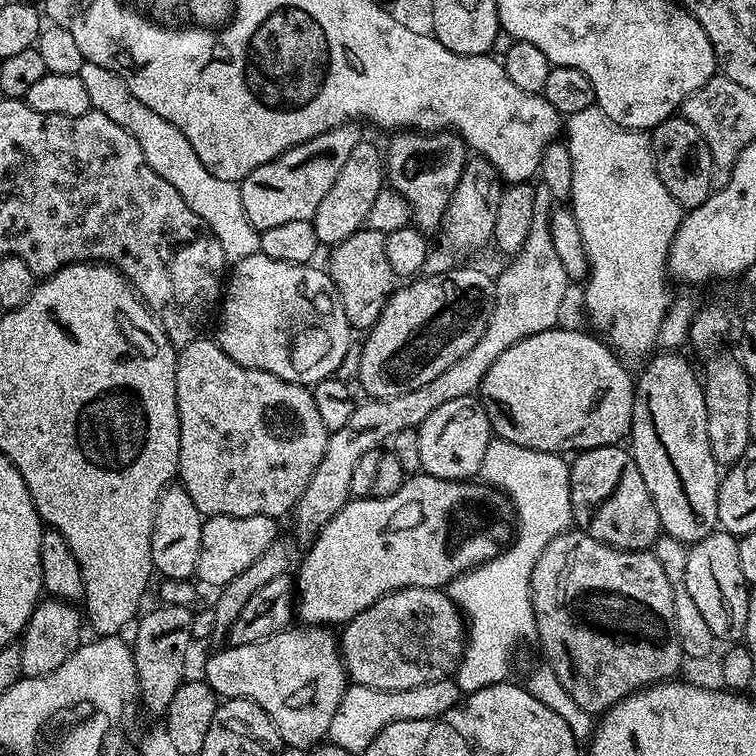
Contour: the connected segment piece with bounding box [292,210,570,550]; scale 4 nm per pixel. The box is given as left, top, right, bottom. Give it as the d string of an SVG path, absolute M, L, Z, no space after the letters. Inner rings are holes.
M537 210L533 214L533 224L530 226L529 236L519 251L509 260L512 261L501 270L500 277L498 275L495 277L496 297L490 314L490 322L482 334L482 338L478 338L478 342L474 342L474 346L470 346L470 350L466 350L466 354L462 354L462 358L458 358L458 362L454 362L454 366L450 366L450 370L442 370L442 374L438 374L438 378L434 378L434 382L430 382L425 388L414 390L410 394L402 394L398 398L389 400L369 399L364 402L368 404L357 403L354 414L350 414L350 422L346 422L346 426L342 426L342 430L329 435L328 445L322 454L322 462L318 462L318 470L314 470L302 498L294 509L296 525L292 528L292 540L300 547L300 550L311 548L320 534L320 529L325 528L336 517L338 510L342 510L348 503L352 496L350 477L354 475L354 466L358 466L358 458L362 458L362 454L377 449L382 440L387 441L396 432L407 428L419 429L420 423L431 412L438 410L438 406L442 406L442 402L454 402L454 398L473 395L479 389L490 368L498 362L498 358L502 358L502 354L506 354L506 350L510 350L512 346L534 334L557 327L559 320L556 319L560 316L560 307L564 304L564 295L568 292L570 281L566 270L562 270L562 258L558 258L558 250L554 250L552 226L547 211L544 213L544 210Z

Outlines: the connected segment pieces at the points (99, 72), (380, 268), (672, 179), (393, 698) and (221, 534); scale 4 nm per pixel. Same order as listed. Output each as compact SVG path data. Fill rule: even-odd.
M86 62L80 68L80 77L82 86L86 86L92 111L106 114L110 122L122 126L122 130L126 130L126 134L130 134L130 138L142 146L142 155L146 157L146 162L150 162L150 170L166 178L166 182L170 182L170 186L182 194L186 206L190 206L190 210L194 210L194 214L198 214L198 218L202 218L202 222L214 230L229 261L235 262L260 251L260 232L252 225L250 218L246 218L246 210L242 210L242 194L237 181L223 180L210 174L210 170L202 166L198 154L194 154L194 146L186 142L186 134L182 134L174 122L166 122L162 114L154 114L150 106L138 102L138 98L130 94L130 86L126 86L124 79L106 70L106 66Z
M364 226L329 251L332 253L328 256L326 271L336 288L335 297L346 314L349 329L367 330L374 327L388 297L397 287L398 278L394 270L390 270L390 264L386 262L384 238L385 233Z
M669 118L651 129L650 137L655 168L661 185L670 190L681 209L691 210L702 206L702 202L706 202L714 191L712 155L702 134L698 134L698 130L694 130L694 126L690 126L686 119Z
M455 679L439 680L433 684L423 684L422 687L398 692L377 692L376 689L370 687L352 684L345 689L338 710L331 719L328 738L331 743L351 750L353 754L360 754L369 748L370 742L386 725L390 725L394 721L430 720L441 716L446 710L452 709L460 703L461 699L462 693Z
M209 516L204 520L202 526L202 540L200 549L198 550L195 575L200 576L199 583L216 584L215 586L223 586L229 584L234 578L238 578L238 574L242 574L242 570L247 570L249 566L254 566L254 562L258 562L258 558L262 558L262 554L266 554L273 547L272 544L276 540L276 524L277 521L271 516Z

